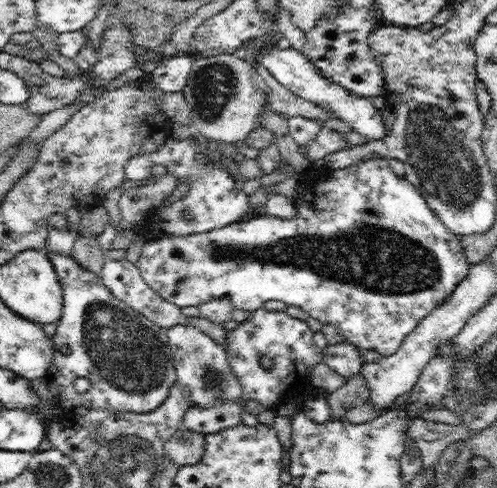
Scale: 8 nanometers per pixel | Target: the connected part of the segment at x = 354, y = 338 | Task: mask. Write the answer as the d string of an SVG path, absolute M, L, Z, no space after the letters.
M373 156L362 159L360 163L353 164L338 170L326 169L321 175L316 175L309 183L304 180L302 189L296 198L296 216L294 218L282 219L272 215L253 215L246 219L219 229L212 229L208 232L194 233L188 236L164 236L158 240L148 240L142 248L142 253L136 263L140 269L144 282L160 294L161 298L171 304L177 305L180 309L184 307L200 307L210 299L228 298L235 309L250 311L264 307L264 303L269 300L281 300L287 306L300 307L312 318L325 324L336 325L346 340L356 347L375 350L384 357L394 354L402 342L418 328L418 324L428 317L434 310L444 304L446 299L450 299L452 291L462 282L468 274L469 262L466 260L464 249L462 248L460 236L452 234L444 223L436 216L436 213L428 206L419 190L405 177L394 173L390 169L390 157Z

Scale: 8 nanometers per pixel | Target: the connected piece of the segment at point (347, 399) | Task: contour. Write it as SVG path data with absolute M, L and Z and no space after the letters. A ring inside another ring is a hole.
M352 378L335 391L325 393L326 401L330 405L330 418L336 420L344 418L346 412L355 406L362 406L369 402L369 386L363 379Z

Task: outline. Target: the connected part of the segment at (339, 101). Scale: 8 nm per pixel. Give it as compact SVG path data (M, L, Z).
M276 45L274 48L259 47L258 54L259 64L266 67L270 74L294 95L327 110L336 118L341 118L352 131L367 136L367 139L370 141L380 141L388 136L389 132L386 131L384 123L382 123L382 117L378 114L378 108L372 104L370 98L351 94L350 91L344 89L340 84L324 77L320 70L316 69L316 65L304 53L300 53L298 47L291 46L287 49L280 49Z

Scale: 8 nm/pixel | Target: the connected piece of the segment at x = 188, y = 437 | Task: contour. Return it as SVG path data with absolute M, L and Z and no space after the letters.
M181 428L166 442L164 452L172 463L184 466L196 464L204 454L206 438L203 433L198 433L186 428Z

